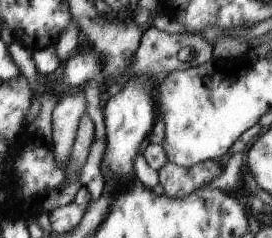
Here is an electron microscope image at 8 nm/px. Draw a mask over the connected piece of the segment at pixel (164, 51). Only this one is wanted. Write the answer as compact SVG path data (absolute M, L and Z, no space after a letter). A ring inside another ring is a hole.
M152 24L144 27L139 49L135 53L135 61L127 67L131 75L150 75L154 78L162 78L174 71L187 71L195 69L209 62L212 58L213 44L193 34L172 34L155 28Z

